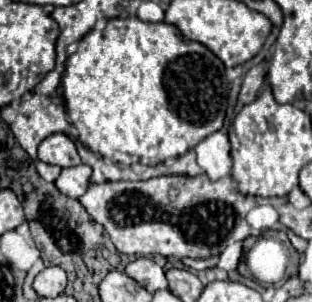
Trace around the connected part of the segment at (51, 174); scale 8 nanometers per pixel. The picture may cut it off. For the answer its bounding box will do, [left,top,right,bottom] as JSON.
[36,160,60,182]

